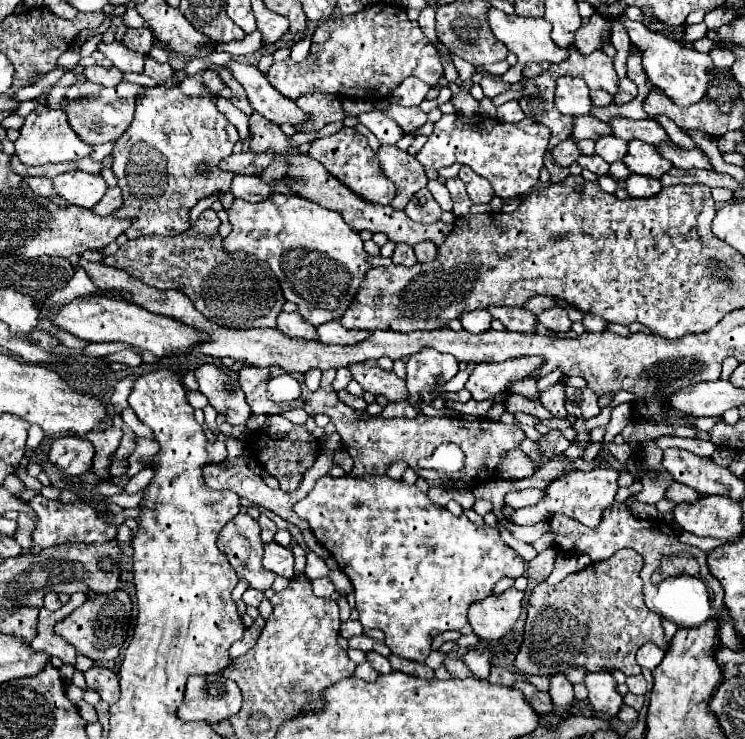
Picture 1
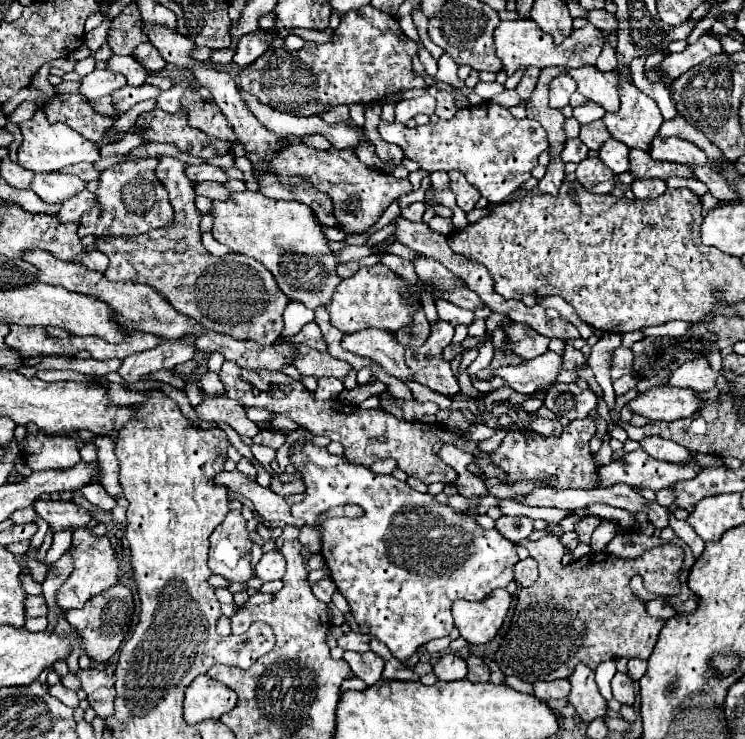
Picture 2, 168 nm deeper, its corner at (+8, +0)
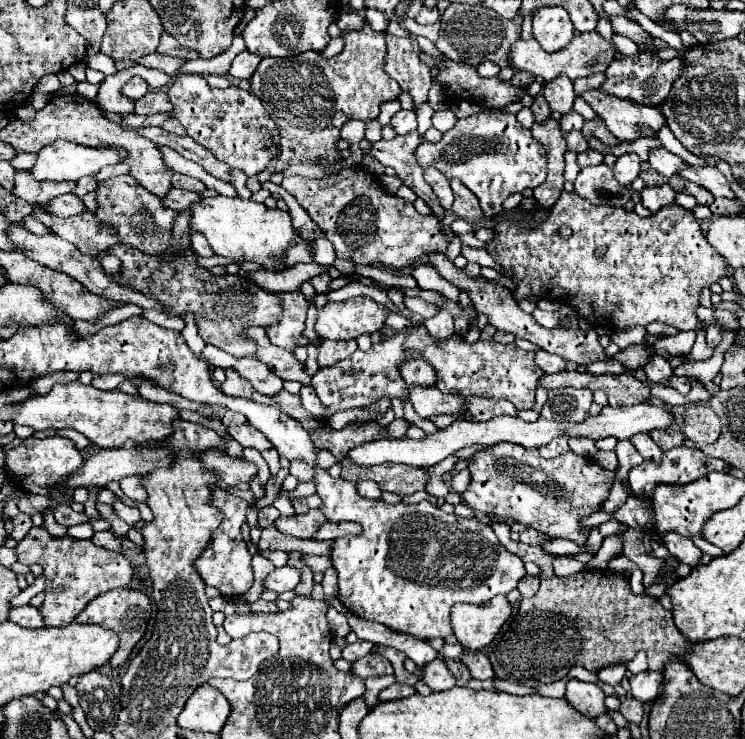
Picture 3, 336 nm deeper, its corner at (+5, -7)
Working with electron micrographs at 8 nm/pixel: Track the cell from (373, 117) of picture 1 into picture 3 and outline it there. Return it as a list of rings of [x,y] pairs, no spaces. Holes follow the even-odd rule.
[[[485,109],[467,119],[459,119],[453,129],[443,133],[439,143],[423,141],[415,149],[415,159],[423,169],[439,169],[447,179],[461,179],[469,187],[487,217],[495,217],[503,211],[503,201],[511,193],[523,189],[535,189],[545,181],[547,161],[545,147],[533,139],[529,129],[523,129],[515,115],[495,109]]]

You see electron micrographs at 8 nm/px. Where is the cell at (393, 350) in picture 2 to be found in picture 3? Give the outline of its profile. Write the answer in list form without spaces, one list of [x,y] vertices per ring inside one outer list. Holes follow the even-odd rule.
[[[411,385],[407,387],[409,401],[413,403],[413,409],[419,417],[431,417],[431,415],[455,415],[461,419],[461,413],[467,411],[467,405],[457,395],[445,395],[437,389],[437,385],[423,387],[423,385]]]

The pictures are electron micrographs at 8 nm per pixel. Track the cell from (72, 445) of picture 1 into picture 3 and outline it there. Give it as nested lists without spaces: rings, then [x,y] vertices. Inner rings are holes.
[[[55,435],[55,437],[45,437],[45,439],[37,439],[37,437],[23,439],[19,447],[13,447],[11,451],[7,451],[5,461],[17,489],[45,495],[49,487],[61,483],[63,477],[67,477],[69,473],[75,473],[81,467],[83,457],[71,439]]]

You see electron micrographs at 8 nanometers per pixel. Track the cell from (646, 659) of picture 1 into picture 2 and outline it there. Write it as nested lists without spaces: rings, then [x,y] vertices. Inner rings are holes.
[[[640,658],[628,660],[628,676],[630,676],[634,682],[638,682],[644,674],[646,674],[646,660],[640,660]]]

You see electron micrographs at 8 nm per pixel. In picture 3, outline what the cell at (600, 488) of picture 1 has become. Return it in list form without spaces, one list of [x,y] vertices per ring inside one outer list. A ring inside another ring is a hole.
[[[677,447],[665,453],[665,457],[659,463],[653,461],[643,461],[641,465],[631,467],[629,471],[629,485],[635,491],[637,497],[645,497],[651,499],[655,493],[657,485],[685,485],[691,481],[697,481],[701,477],[705,477],[711,471],[725,471],[727,463],[721,459],[711,459],[707,457],[703,451],[699,449],[689,449],[689,447]]]

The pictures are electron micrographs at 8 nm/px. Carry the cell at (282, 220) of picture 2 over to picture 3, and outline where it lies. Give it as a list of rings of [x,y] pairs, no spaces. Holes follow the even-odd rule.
[[[223,195],[203,199],[199,205],[193,205],[191,229],[201,231],[207,237],[215,255],[255,261],[269,271],[283,271],[287,251],[301,241],[301,235],[293,227],[291,215],[287,211],[281,211],[279,207],[269,209],[265,203],[255,203],[251,199]]]

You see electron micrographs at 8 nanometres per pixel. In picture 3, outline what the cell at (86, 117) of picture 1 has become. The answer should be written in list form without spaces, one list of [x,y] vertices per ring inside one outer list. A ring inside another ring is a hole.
[[[149,91],[141,99],[135,101],[135,113],[151,115],[151,113],[165,113],[171,111],[171,103],[165,91]]]

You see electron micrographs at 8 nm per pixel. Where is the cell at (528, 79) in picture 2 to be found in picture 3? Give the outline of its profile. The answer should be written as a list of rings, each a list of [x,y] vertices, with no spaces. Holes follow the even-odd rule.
[[[541,93],[533,97],[531,111],[533,111],[533,115],[535,115],[535,121],[543,121],[543,119],[547,119],[547,117],[551,115],[551,111],[549,111],[549,105],[547,105],[547,101],[545,101],[545,97],[543,97]]]

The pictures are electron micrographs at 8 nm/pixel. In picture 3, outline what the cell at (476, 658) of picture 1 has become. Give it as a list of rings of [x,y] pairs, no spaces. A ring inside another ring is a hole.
[[[433,659],[423,667],[423,681],[429,685],[433,691],[447,691],[457,685],[455,675],[447,669],[443,659]]]

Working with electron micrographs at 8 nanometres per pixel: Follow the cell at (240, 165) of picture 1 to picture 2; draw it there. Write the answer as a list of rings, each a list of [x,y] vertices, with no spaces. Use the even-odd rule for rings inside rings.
[[[202,164],[202,166],[186,166],[186,176],[190,178],[190,182],[226,182],[228,176],[210,164]]]

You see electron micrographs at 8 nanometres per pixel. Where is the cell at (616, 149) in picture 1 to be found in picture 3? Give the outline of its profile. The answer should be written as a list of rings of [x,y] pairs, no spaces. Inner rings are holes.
[[[623,153],[621,157],[617,157],[617,163],[613,167],[615,179],[621,185],[629,185],[639,175],[639,163],[641,159],[635,153]]]

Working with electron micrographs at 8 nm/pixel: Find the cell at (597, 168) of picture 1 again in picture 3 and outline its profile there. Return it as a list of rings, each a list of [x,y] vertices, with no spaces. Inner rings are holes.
[[[597,165],[597,167],[585,167],[579,171],[575,179],[575,193],[595,205],[613,205],[623,207],[631,193],[629,187],[623,187],[615,181],[611,167]]]

